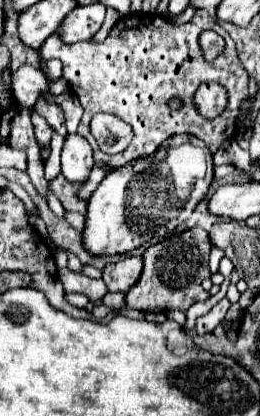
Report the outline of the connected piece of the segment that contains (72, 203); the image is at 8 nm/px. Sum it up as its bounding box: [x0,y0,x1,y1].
[52,173,88,215]

